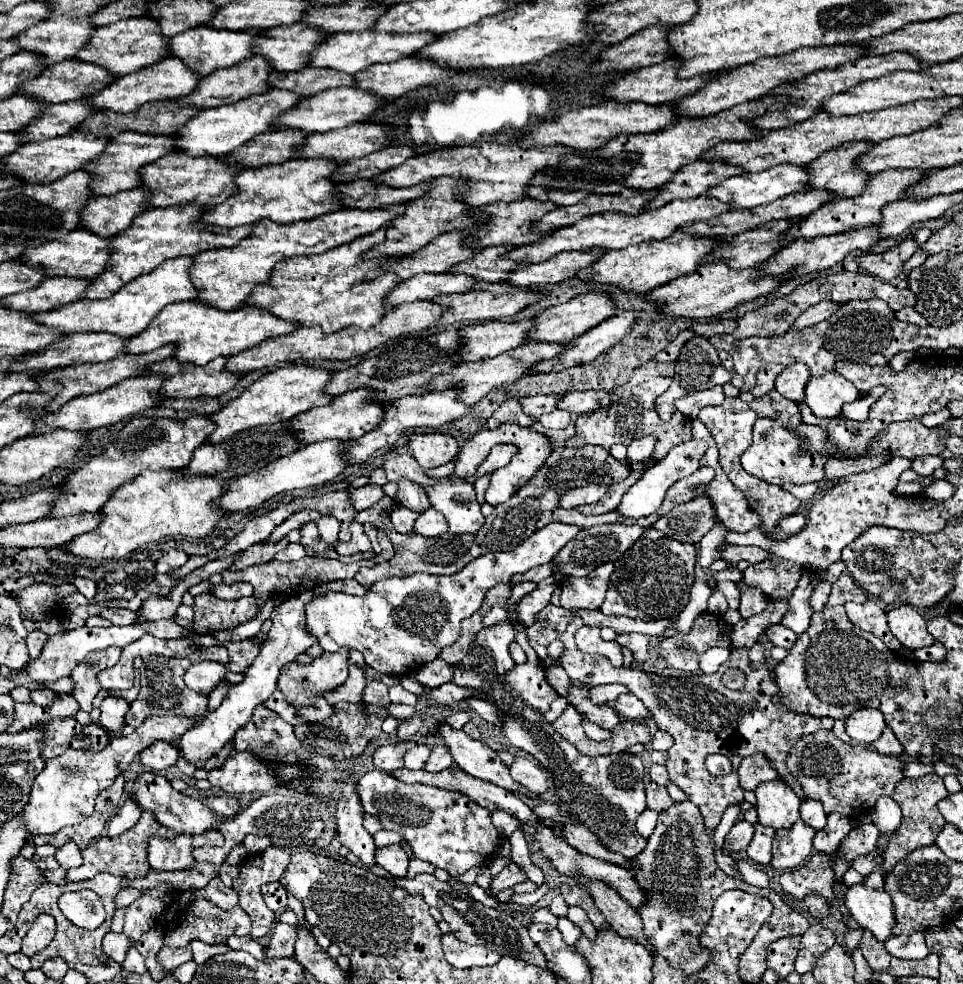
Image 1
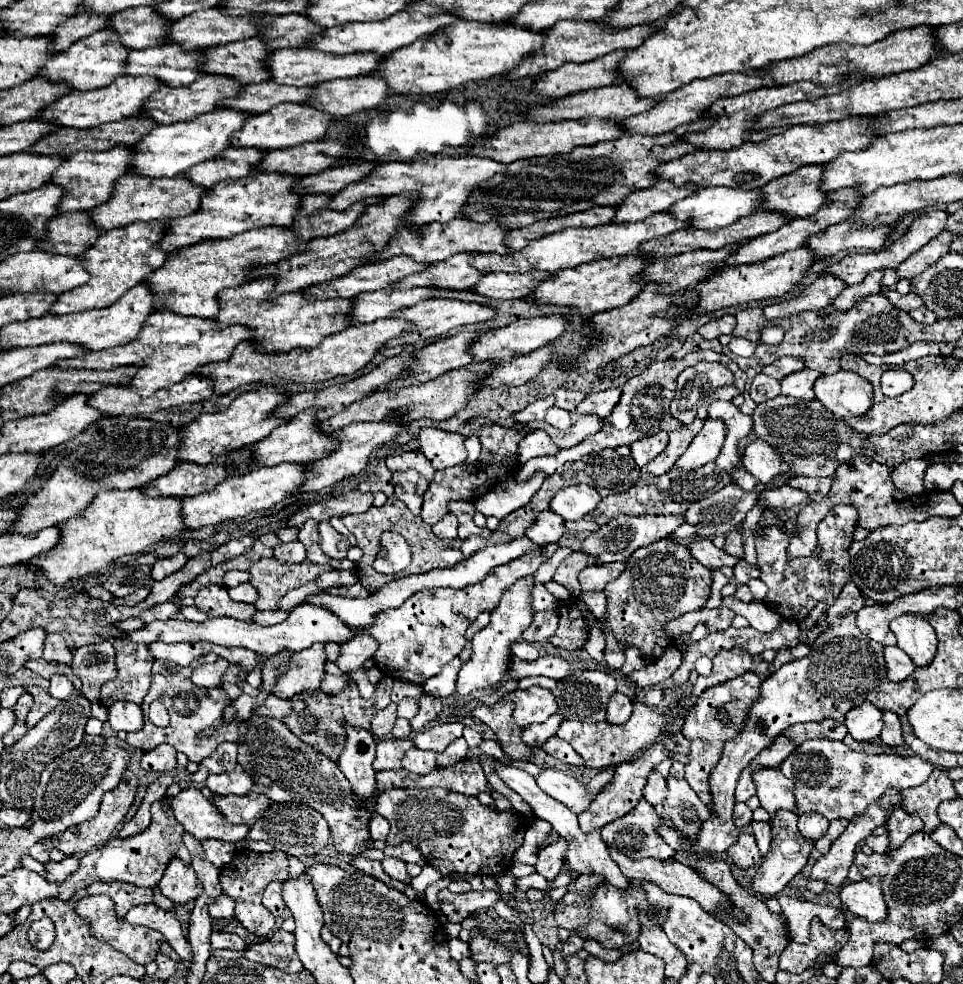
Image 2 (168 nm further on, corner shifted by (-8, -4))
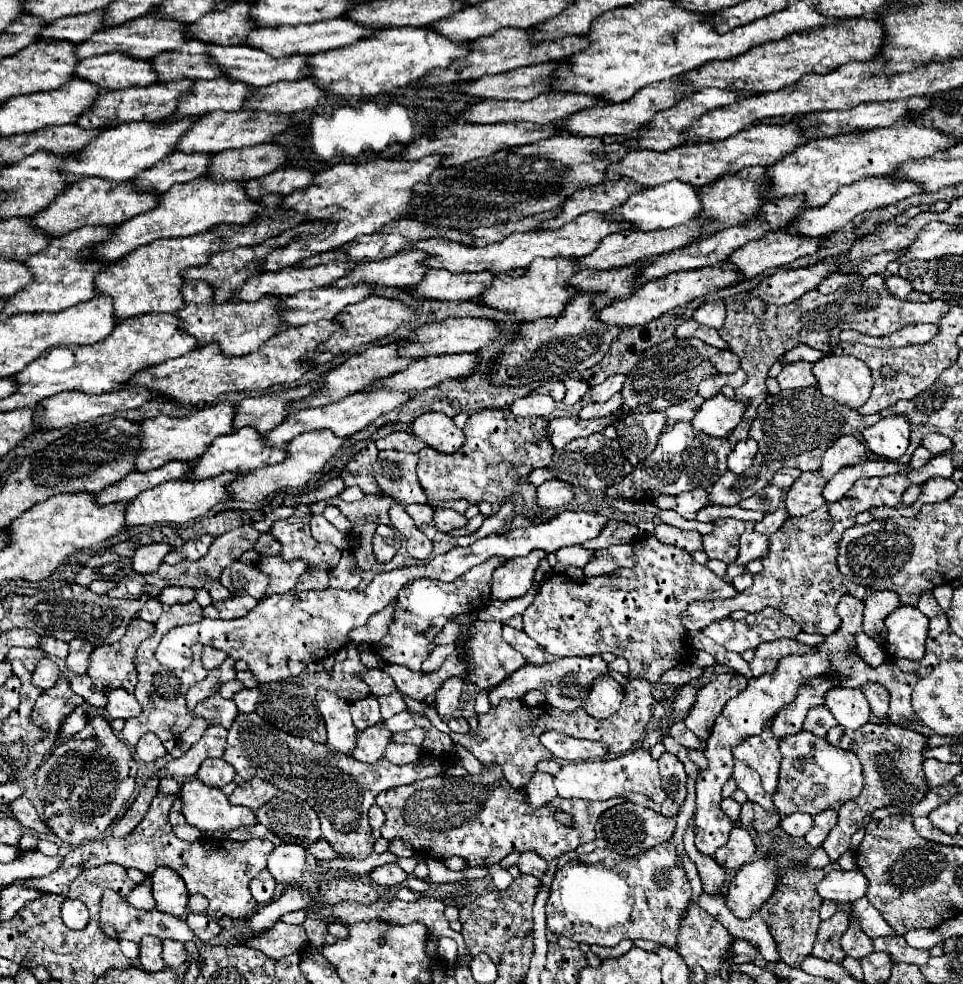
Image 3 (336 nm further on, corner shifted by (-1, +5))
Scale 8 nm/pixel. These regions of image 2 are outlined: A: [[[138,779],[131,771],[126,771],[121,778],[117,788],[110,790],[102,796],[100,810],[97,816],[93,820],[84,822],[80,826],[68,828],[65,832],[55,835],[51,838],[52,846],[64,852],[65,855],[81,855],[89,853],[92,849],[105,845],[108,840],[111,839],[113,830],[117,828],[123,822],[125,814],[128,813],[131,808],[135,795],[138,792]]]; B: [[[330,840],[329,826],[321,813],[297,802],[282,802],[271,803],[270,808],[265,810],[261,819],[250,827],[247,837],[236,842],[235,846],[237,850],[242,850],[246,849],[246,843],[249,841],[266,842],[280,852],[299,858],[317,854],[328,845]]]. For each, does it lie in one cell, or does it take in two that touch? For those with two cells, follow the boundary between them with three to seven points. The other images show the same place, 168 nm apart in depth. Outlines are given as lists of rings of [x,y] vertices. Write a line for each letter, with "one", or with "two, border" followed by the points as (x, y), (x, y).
A: one
B: one

